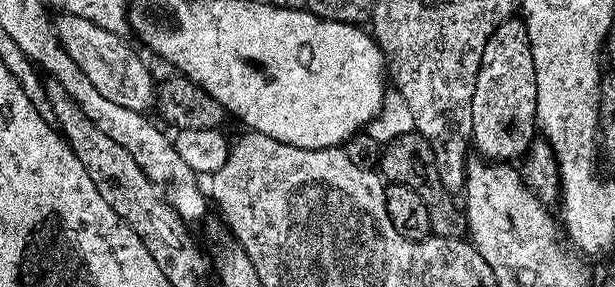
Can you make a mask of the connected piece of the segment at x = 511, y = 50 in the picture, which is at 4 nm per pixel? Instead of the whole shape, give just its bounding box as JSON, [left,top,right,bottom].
[471,17,539,161]

